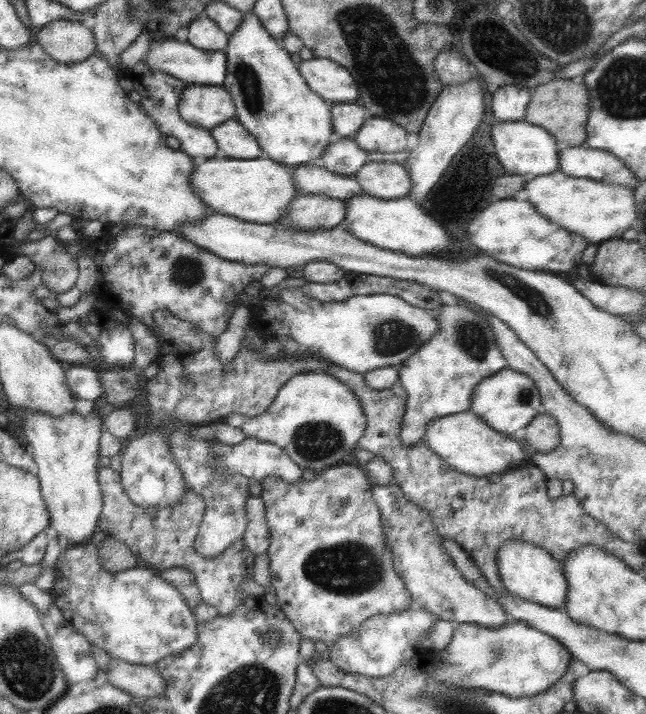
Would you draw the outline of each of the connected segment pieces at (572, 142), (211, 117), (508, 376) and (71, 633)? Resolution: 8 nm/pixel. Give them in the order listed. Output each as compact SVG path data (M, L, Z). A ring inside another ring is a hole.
M552 79L531 91L531 98L523 121L544 127L561 147L582 146L587 137L586 123L589 117L590 98L587 86L576 79Z
M188 84L178 108L186 122L208 130L235 116L232 98L223 86Z
M506 367L491 377L484 378L475 386L469 410L484 419L488 426L500 434L511 437L516 430L528 426L528 423L539 414L540 405L541 396L533 380L527 374Z
M69 623L58 625L55 635L49 638L54 658L69 685L95 680L99 671L91 653L91 642Z

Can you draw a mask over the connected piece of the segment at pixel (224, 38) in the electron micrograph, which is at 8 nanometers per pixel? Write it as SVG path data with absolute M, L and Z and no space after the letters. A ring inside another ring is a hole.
M200 16L188 26L188 44L206 51L225 50L229 36L207 16Z

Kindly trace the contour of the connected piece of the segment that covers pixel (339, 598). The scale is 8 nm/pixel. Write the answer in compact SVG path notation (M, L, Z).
M339 463L326 471L317 472L312 482L291 484L280 478L268 477L260 483L264 490L264 516L269 526L270 544L267 552L272 575L273 593L278 598L282 614L295 626L301 638L320 640L328 647L350 634L368 618L380 614L398 613L413 606L404 581L393 567L388 550L382 515L372 494L373 485L360 465Z

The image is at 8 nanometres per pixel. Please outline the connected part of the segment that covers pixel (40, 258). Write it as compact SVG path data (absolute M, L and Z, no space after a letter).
M52 234L16 248L41 270L42 284L48 290L61 293L75 285L80 274L79 264Z

